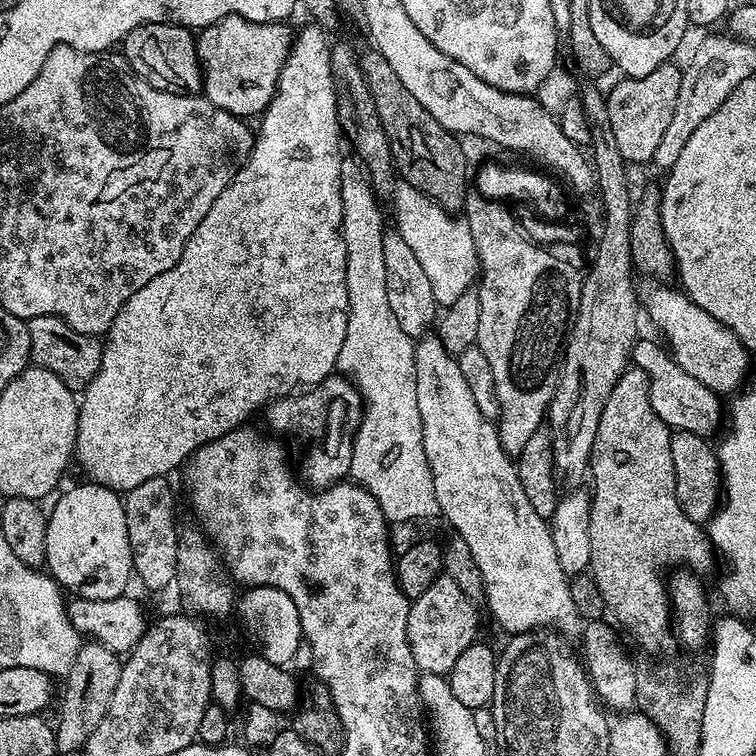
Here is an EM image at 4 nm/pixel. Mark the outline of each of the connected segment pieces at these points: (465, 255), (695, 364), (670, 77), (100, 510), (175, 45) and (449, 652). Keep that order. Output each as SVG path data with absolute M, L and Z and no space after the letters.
M403 180L397 183L392 202L396 218L395 229L402 234L403 241L410 246L417 261L421 263L437 305L442 308L453 305L473 287L480 272L477 247L474 246L467 221L452 215L439 203Z
M652 286L648 293L643 293L642 308L652 319L652 324L660 328L671 357L690 378L698 378L702 386L717 394L732 394L745 383L744 375L748 372L750 353L743 342L722 322L718 322L706 310L702 310L679 287Z
M669 62L658 66L658 70L650 70L645 76L620 78L612 93L607 93L610 130L614 130L614 142L618 142L618 151L629 165L647 165L652 161L658 142L662 142L662 134L666 134L666 126L670 126L670 118L674 118L681 73L674 65Z
M83 483L67 489L54 512L47 515L46 568L61 589L72 591L79 599L118 598L125 595L127 588L124 587L134 576L124 502L121 493L113 488Z
M143 24L130 30L130 34L126 34L122 41L122 55L131 66L132 73L141 76L152 88L179 96L191 96L201 91L202 77L196 54L196 38L180 24Z
M447 574L430 582L423 594L409 603L406 634L410 654L414 654L414 662L421 673L447 676L454 662L458 662L462 650L466 650L466 646L477 639L476 627L480 624L480 616L476 613L476 607L477 601L462 594L462 586L458 586L458 582Z

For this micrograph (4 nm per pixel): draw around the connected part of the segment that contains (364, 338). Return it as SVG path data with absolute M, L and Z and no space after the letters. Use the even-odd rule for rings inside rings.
M356 158L342 159L342 226L340 232L344 235L346 242L346 290L348 291L348 321L346 322L346 342L342 342L341 353L338 354L336 368L339 375L345 378L351 378L355 381L356 389L360 392L360 399L364 401L364 417L360 420L360 425L356 431L354 438L354 450L352 451L352 461L350 462L350 476L355 483L361 488L366 488L368 492L378 502L378 506L382 510L384 519L393 525L404 524L408 519L424 520L427 516L436 516L440 507L434 498L434 478L430 470L430 462L426 462L426 450L422 446L422 414L418 414L418 382L416 381L416 371L414 370L414 354L416 346L413 337L406 334L406 330L402 330L402 326L398 326L398 318L394 318L394 310L390 310L390 301L386 298L386 262L382 259L382 238L386 231L384 225L384 216L380 213L380 206L376 191L372 189L372 184L368 180L368 174L364 171L364 165ZM364 380L380 380L380 392L371 392L368 384Z

